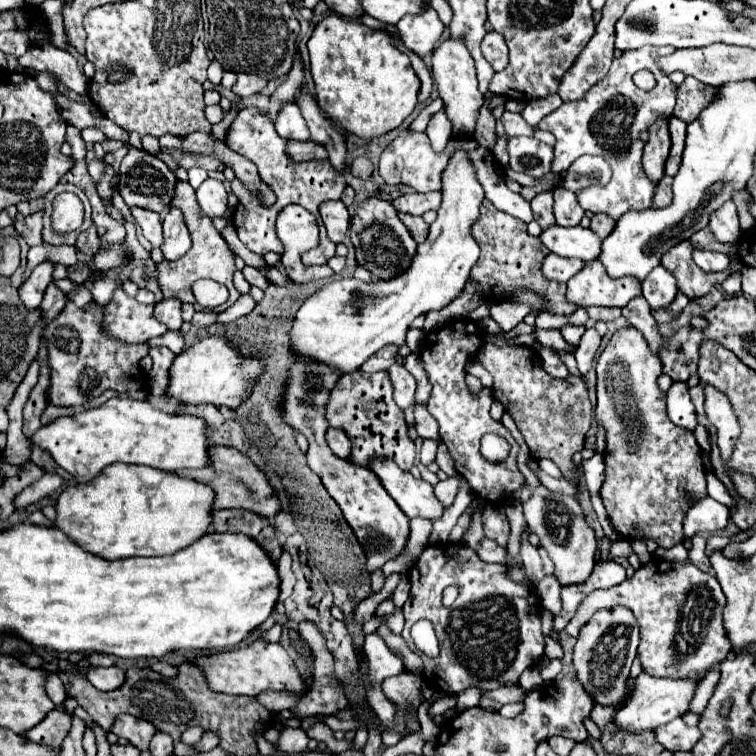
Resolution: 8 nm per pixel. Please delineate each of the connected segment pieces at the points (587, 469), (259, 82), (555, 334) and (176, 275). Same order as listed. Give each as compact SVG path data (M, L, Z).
M595 454L593 458L583 460L581 470L583 470L583 478L585 478L585 484L587 484L589 492L591 492L591 502L593 502L593 508L595 508L595 512L597 512L597 518L599 518L599 522L601 522L601 528L603 528L605 536L607 536L611 542L621 540L621 536L613 530L613 526L611 526L611 522L609 522L609 518L607 518L607 514L605 514L605 506L603 506L603 502L601 502L601 498L599 498L599 488L601 488L603 478L605 478L605 476L603 476L603 470L605 470L603 456L601 456L601 454Z
M239 74L237 84L233 86L233 92L239 98L247 98L247 96L259 94L265 88L265 84L267 84L267 78L259 76L259 74Z
M535 328L533 332L531 332L543 346L549 346L549 348L555 348L555 350L571 350L571 346L563 340L563 336L561 336L561 332L559 330L539 330L539 328Z
M177 182L175 186L175 196L173 196L173 202L171 206L179 208L185 216L185 224L189 228L189 234L191 234L191 240L193 240L193 246L191 250L175 260L175 262L169 262L169 260L163 260L157 268L159 268L159 284L161 284L161 290L163 290L163 296L165 298L179 298L181 302L191 302L195 306L195 310L205 310L203 306L199 306L191 294L191 286L193 282L197 282L199 278L211 278L223 286L227 286L229 290L229 300L219 306L219 308L213 308L215 312L223 312L225 308L233 306L239 298L239 292L233 288L233 272L235 272L235 262L233 262L233 252L231 248L227 246L227 242L223 240L223 236L215 230L213 222L201 212L201 208L197 206L197 200L195 200L195 190L191 188L189 182Z

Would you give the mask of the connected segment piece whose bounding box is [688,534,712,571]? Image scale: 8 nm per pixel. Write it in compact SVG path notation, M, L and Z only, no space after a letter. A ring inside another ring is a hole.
M699 534L694 535L691 539L691 548L688 551L690 561L698 566L702 567L704 570L712 571L712 568L704 568L711 567L709 559L706 557L705 548L706 548L706 539Z

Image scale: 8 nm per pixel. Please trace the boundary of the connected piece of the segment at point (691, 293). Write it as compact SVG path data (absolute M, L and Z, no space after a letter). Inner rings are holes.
M681 242L677 246L673 246L673 250L669 250L665 254L665 258L661 258L661 266L665 266L665 270L669 270L675 280L677 280L677 288L689 296L689 298L701 298L705 296L711 288L719 286L727 276L732 274L730 267L722 272L711 272L705 274L701 268L697 268L697 264L691 258L691 244L689 242Z

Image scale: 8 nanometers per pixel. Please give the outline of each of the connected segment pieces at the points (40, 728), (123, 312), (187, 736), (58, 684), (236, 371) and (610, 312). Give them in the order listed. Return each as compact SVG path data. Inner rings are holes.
M51 710L41 724L37 724L33 730L29 730L25 736L31 742L43 744L43 746L61 746L71 726L71 714L65 710Z
M121 288L115 290L113 300L105 306L105 330L123 342L147 342L153 336L163 336L169 328L153 318L153 306L139 304L125 296Z
M199 726L188 728L183 733L181 740L187 745L193 745L201 739L203 732L204 730Z
M49 674L49 678L47 678L47 694L49 694L49 698L59 706L59 704L63 704L65 702L65 698L67 698L67 690L65 690L65 686L63 686L63 682L59 680L59 676L57 674Z
M209 336L175 356L175 360L169 368L167 398L175 400L183 406L213 404L217 408L235 410L241 404L241 400L249 394L249 390L255 382L255 376L259 372L261 372L259 360L243 358L227 344L225 338Z
M589 308L587 312L589 312L589 318L603 320L603 322L609 322L621 316L621 308Z

